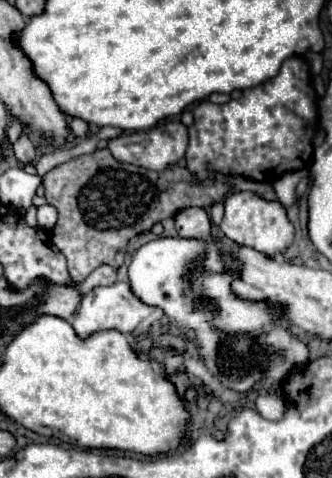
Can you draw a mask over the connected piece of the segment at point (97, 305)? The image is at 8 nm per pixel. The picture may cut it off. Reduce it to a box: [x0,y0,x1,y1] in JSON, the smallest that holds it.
[71,281,153,337]

